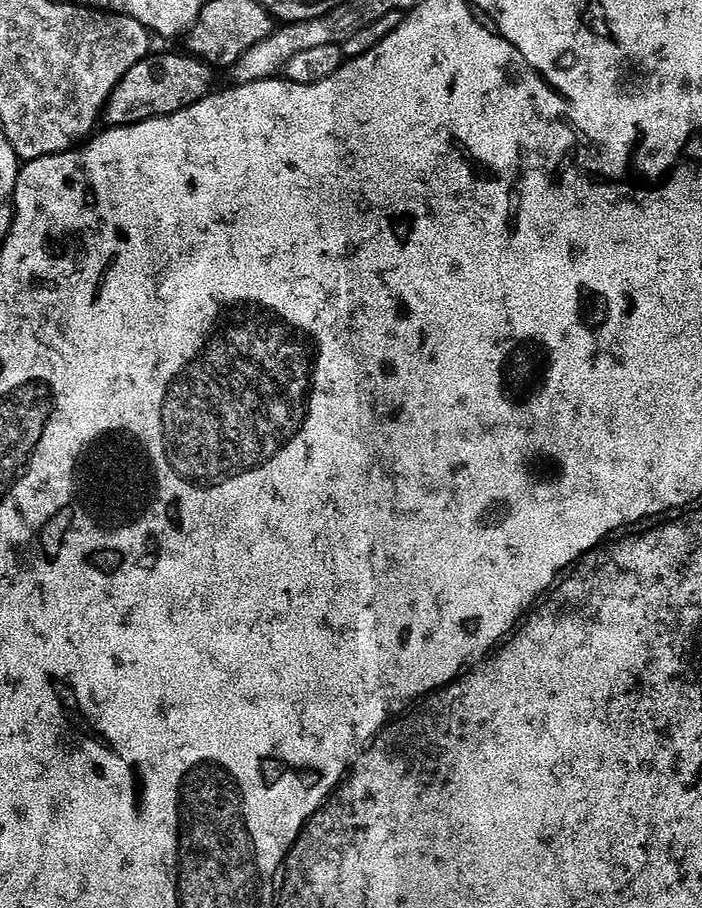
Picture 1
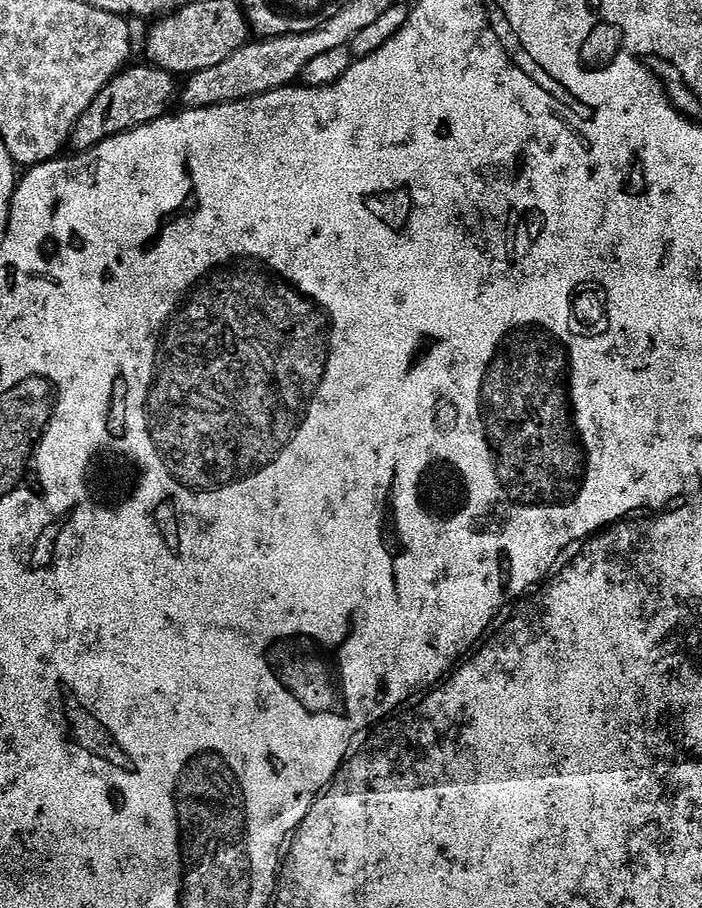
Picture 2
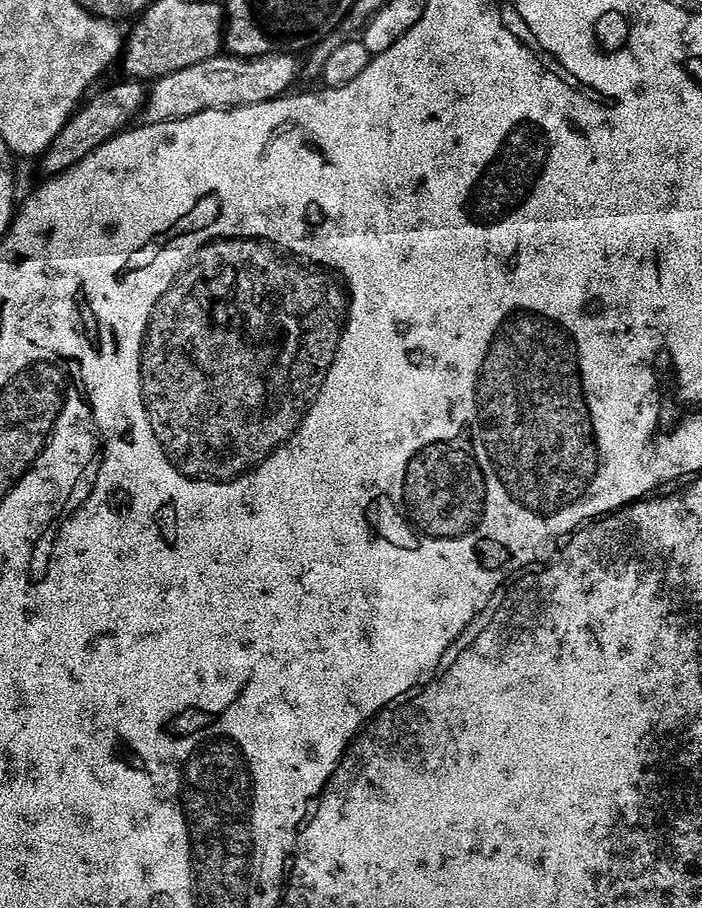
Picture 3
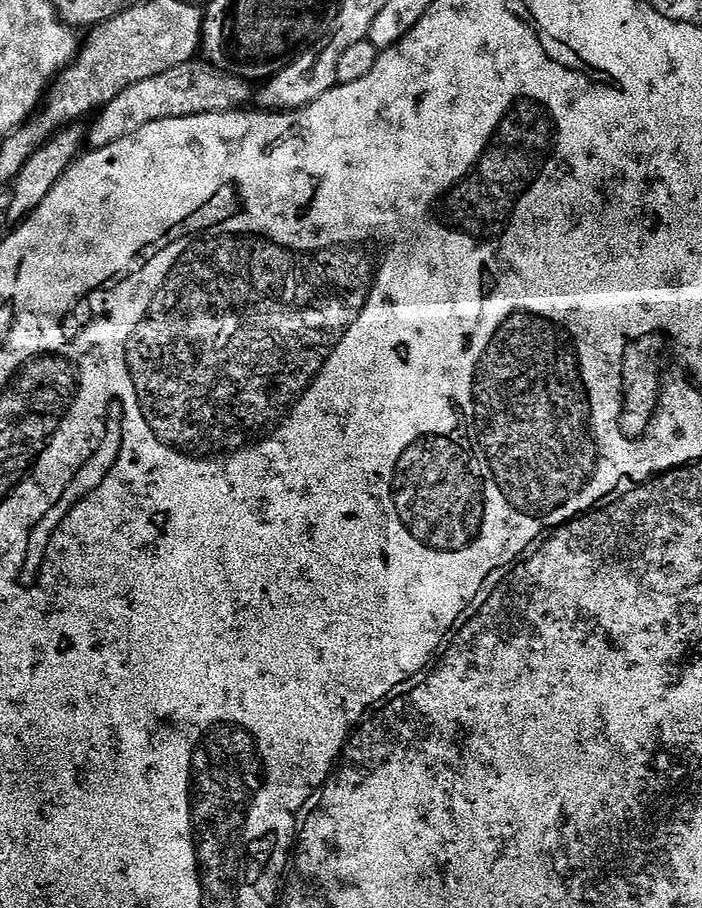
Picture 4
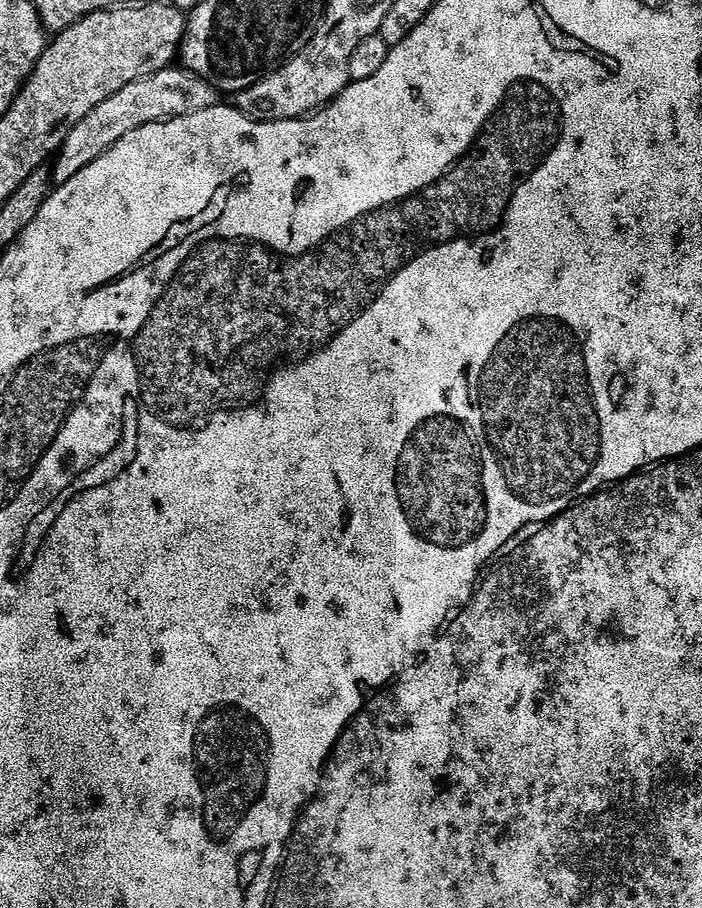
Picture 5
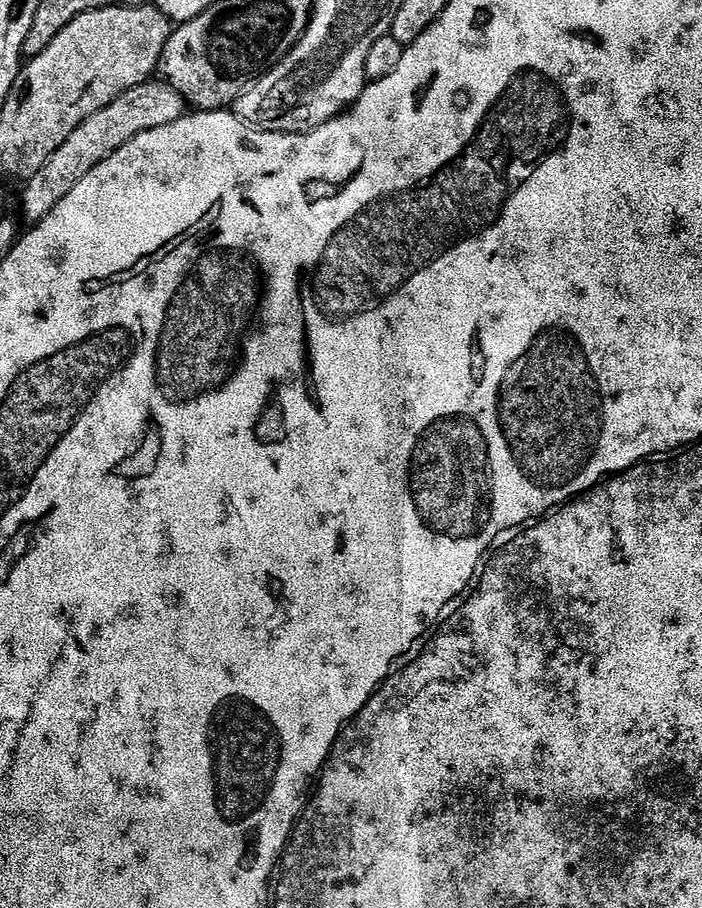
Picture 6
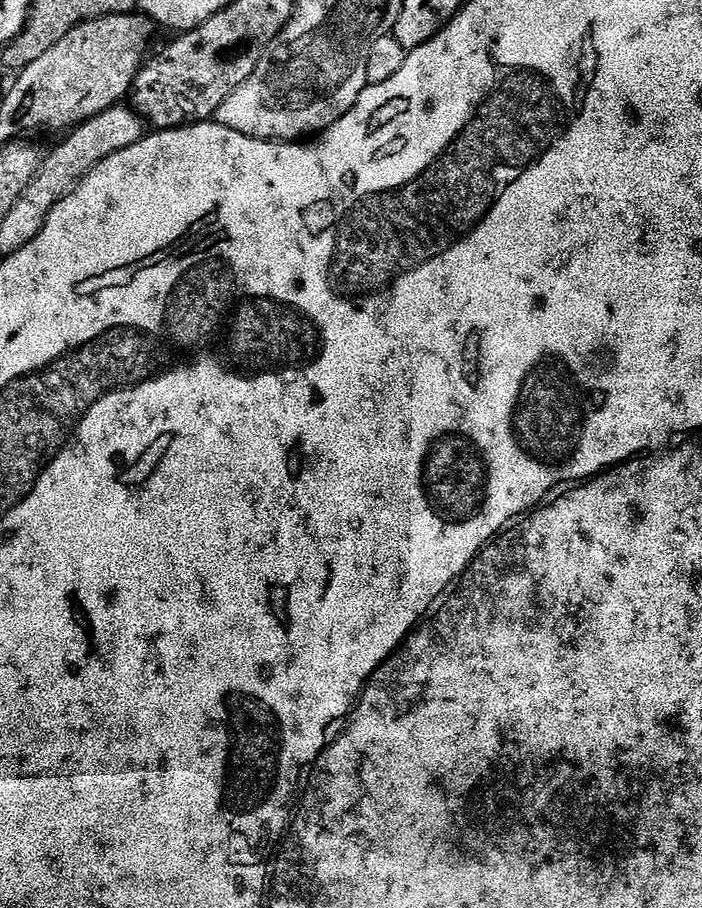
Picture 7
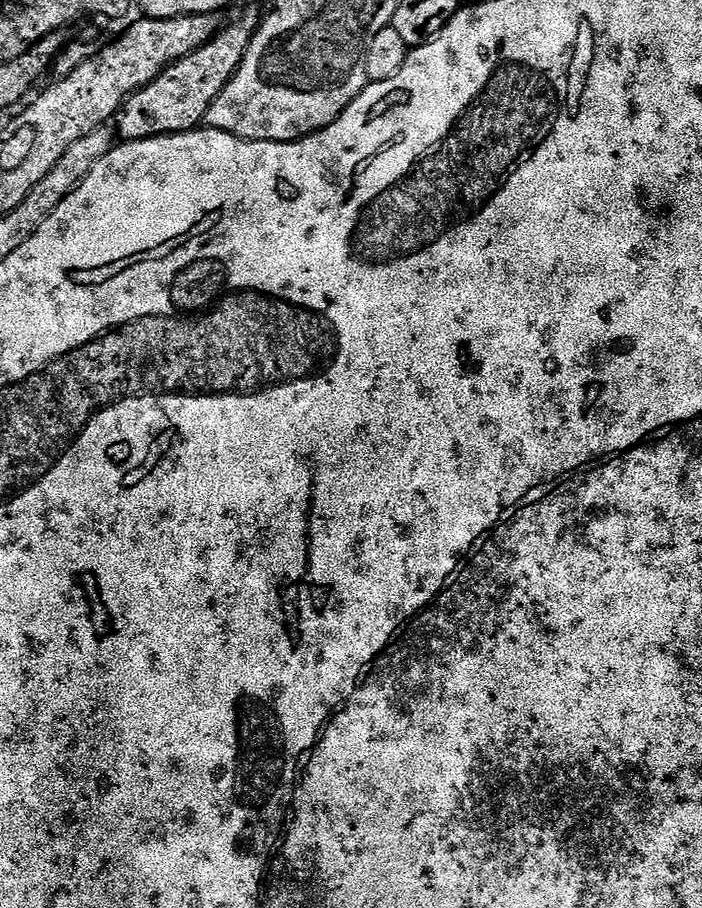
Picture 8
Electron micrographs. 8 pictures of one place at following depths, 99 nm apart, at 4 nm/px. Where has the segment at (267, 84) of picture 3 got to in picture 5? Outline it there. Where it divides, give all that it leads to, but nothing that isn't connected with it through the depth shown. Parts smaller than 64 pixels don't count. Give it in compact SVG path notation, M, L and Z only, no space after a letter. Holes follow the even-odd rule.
M182 66L164 68L158 74L147 76L138 82L130 82L130 86L122 86L118 94L106 98L106 102L99 104L95 110L90 110L90 114L86 114L86 118L82 118L82 122L78 122L78 126L70 130L66 142L56 153L51 165L52 184L65 184L76 174L86 170L90 162L98 162L98 158L102 158L102 154L106 154L110 146L122 142L122 138L126 138L130 130L210 110L217 107L221 100L221 93L217 92L214 86L210 86L210 82L198 78L198 74L188 72Z

